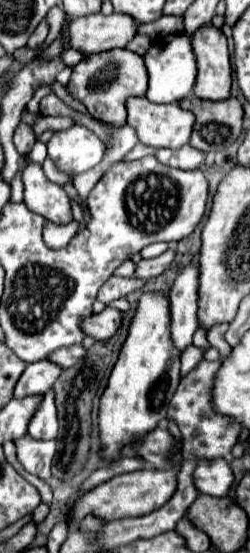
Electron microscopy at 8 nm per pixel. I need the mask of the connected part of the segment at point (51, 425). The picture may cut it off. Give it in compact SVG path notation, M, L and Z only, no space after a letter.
M44 393L44 399L32 417L28 425L28 435L32 439L56 439L58 433L58 421L56 421L56 405L54 405L54 393Z

